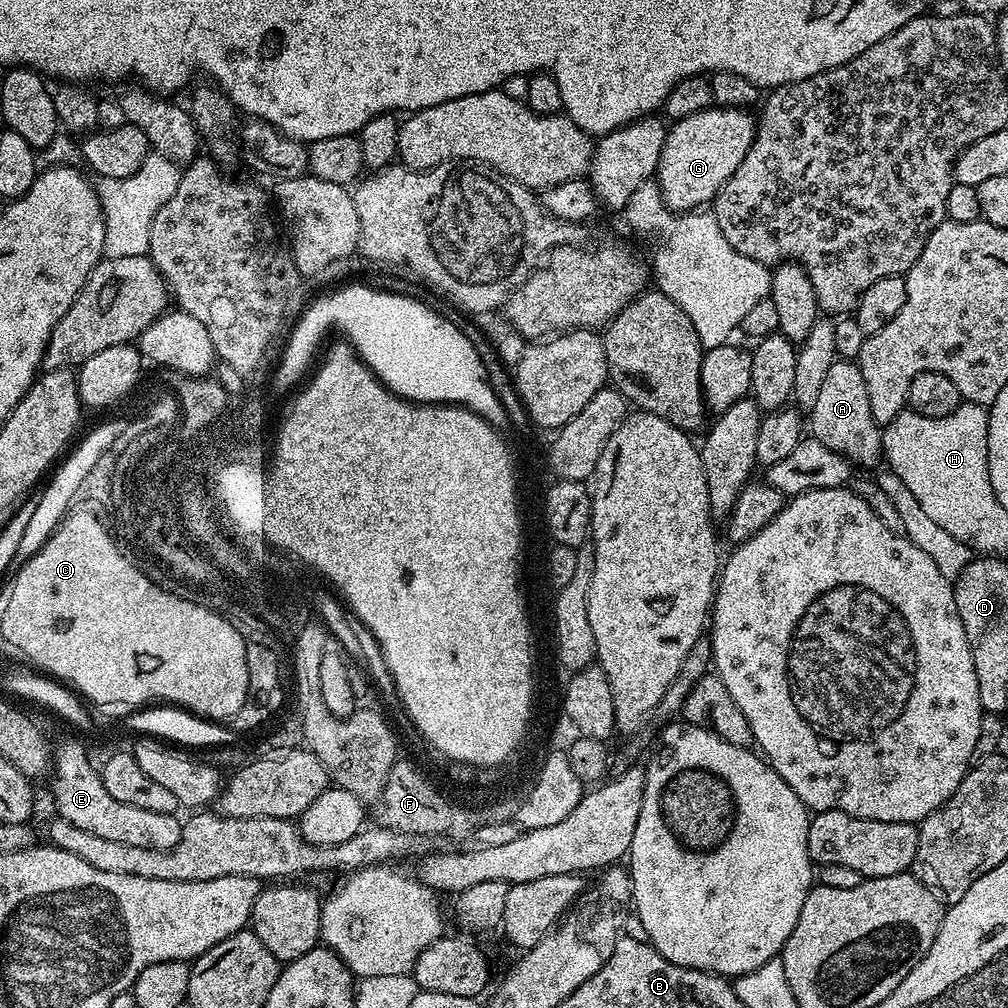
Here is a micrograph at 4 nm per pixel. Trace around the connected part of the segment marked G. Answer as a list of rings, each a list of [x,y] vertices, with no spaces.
[[[719,106],[707,108],[698,114],[690,114],[690,118],[675,121],[668,128],[666,146],[662,148],[662,158],[658,162],[654,177],[666,208],[673,213],[681,214],[711,205],[716,195],[720,193],[720,187],[730,178],[730,174],[734,174],[734,170],[742,166],[742,158],[746,158],[746,150],[750,150],[756,137],[757,123],[757,117],[747,108],[721,108]]]

